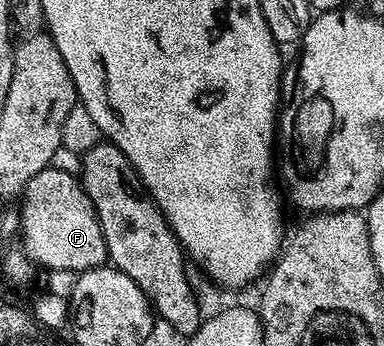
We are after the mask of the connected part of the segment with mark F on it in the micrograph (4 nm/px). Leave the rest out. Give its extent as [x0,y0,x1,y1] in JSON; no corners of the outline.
[21,167,107,274]

